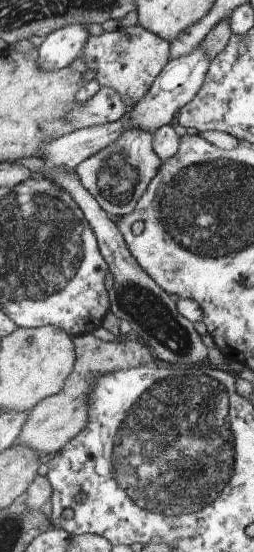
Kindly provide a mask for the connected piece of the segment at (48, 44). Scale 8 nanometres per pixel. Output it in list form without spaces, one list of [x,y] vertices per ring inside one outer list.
[[[84,24],[67,25],[47,35],[38,50],[38,65],[47,72],[69,67],[81,56],[89,32]]]

